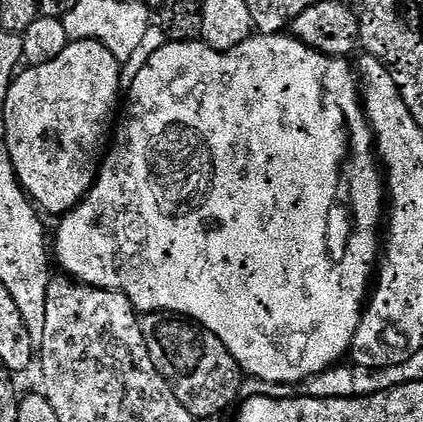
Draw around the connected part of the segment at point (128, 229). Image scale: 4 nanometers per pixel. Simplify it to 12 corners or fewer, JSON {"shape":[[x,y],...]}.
{"shape":[[166,42],[65,275],[247,377],[351,351],[384,172],[350,60]]}

